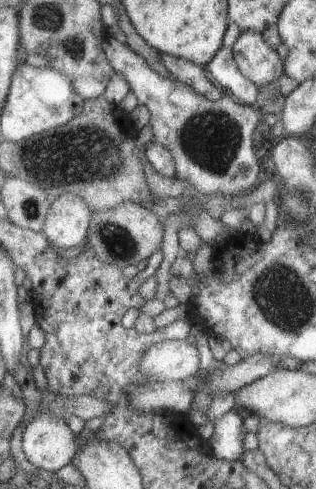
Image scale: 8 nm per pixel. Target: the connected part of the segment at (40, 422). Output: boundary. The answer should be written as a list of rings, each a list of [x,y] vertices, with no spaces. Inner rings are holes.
[[[45,411],[26,425],[23,449],[34,467],[56,473],[75,461],[77,435],[61,417]]]

